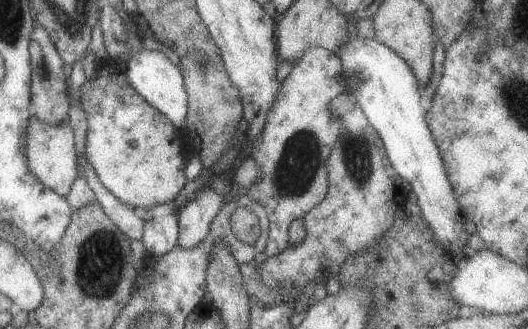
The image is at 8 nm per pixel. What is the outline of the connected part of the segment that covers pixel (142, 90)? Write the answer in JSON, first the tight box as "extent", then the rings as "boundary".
{"extent":[123,49,187,129],"boundary":[[[140,49],[123,61],[123,67],[125,78],[136,94],[165,115],[176,129],[186,126],[187,94],[179,66],[170,62],[161,51]]]}

